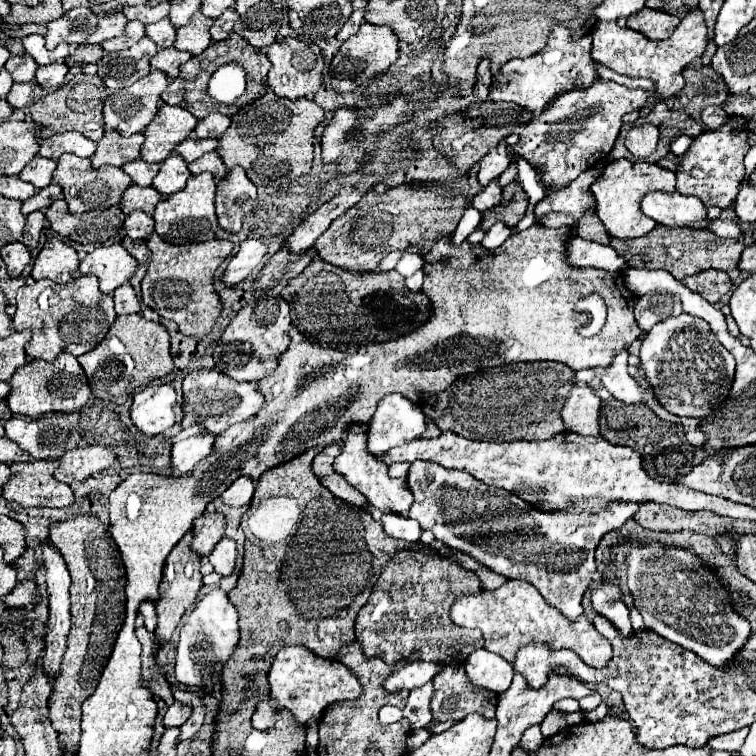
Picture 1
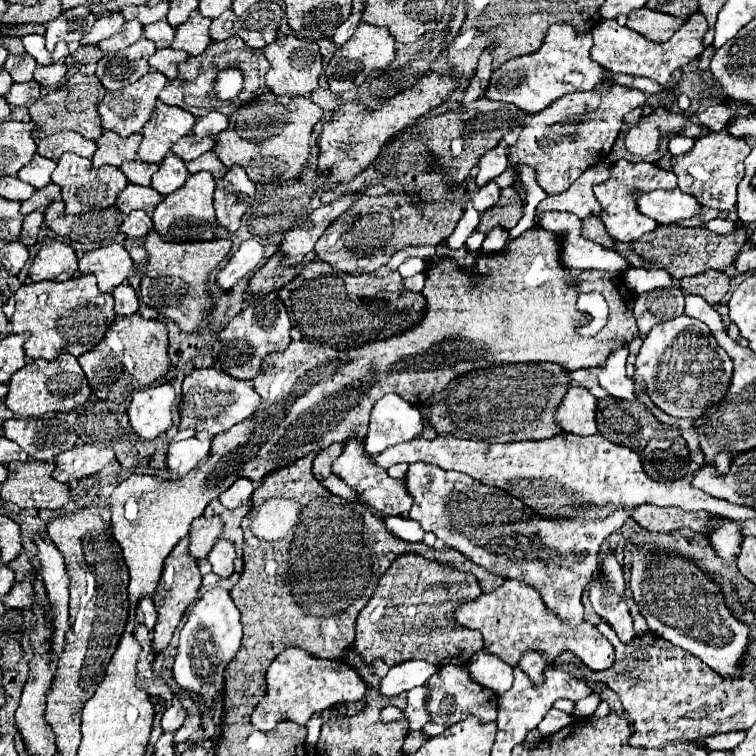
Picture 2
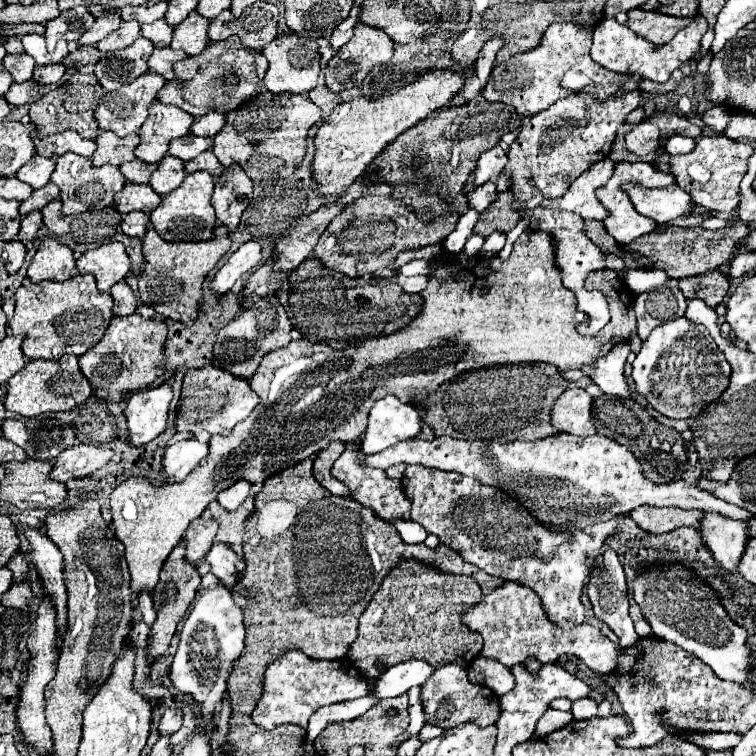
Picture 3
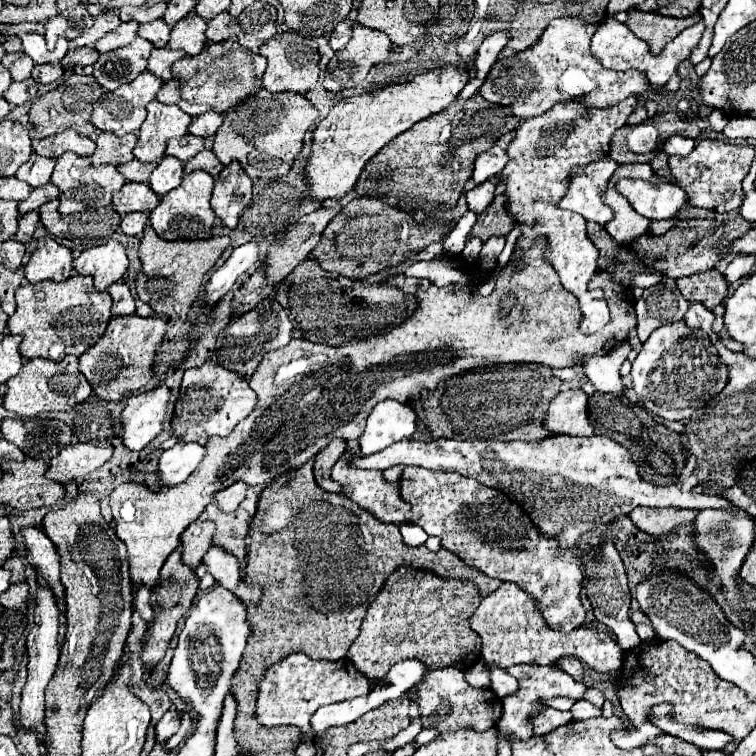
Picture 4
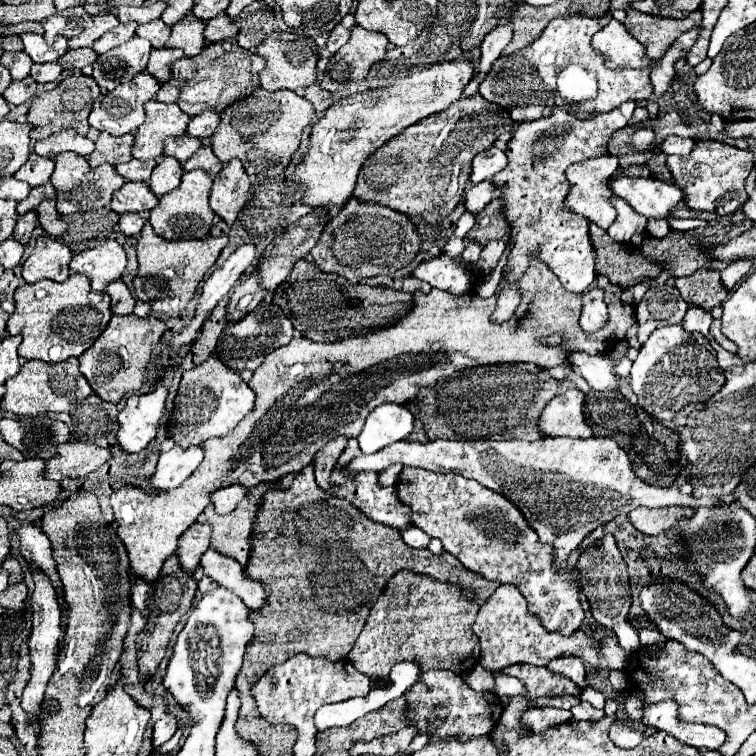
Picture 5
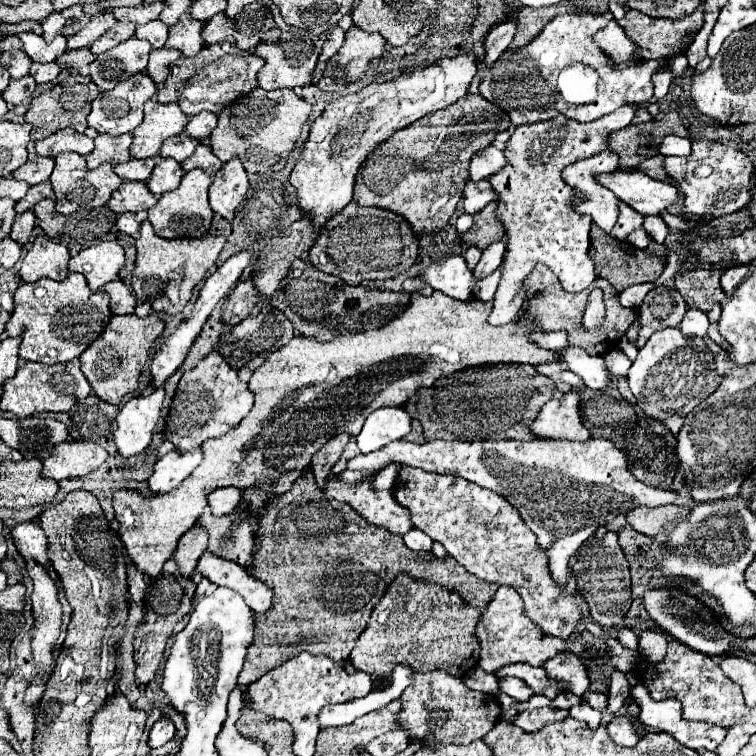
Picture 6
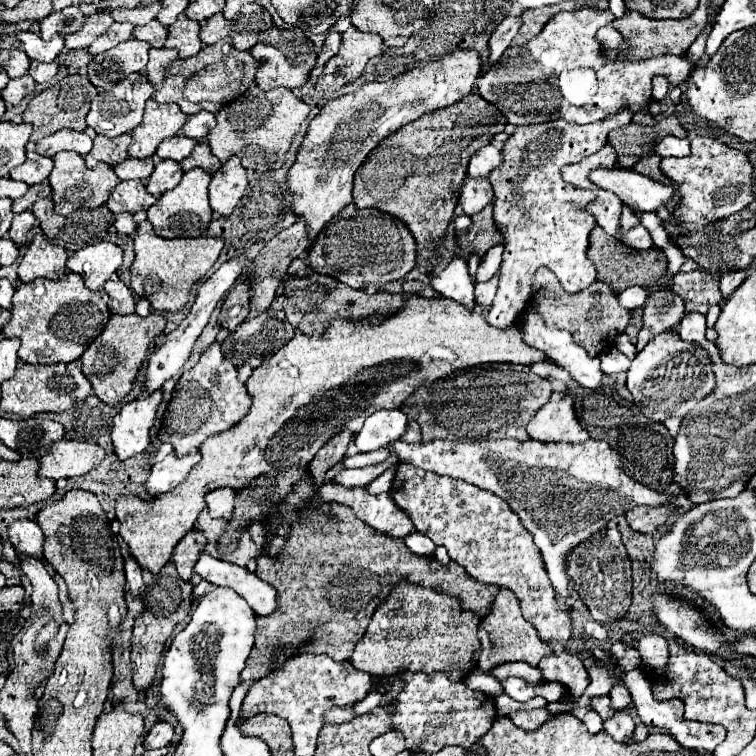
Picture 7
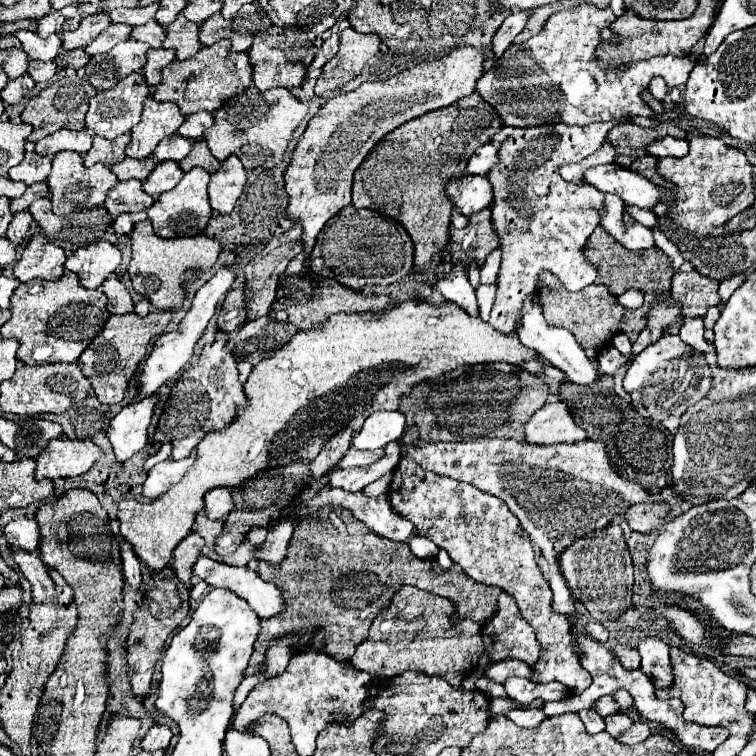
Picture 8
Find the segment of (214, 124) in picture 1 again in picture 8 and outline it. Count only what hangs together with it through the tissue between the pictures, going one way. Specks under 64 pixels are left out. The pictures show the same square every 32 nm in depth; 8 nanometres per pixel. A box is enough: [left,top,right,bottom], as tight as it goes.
[178,112,212,140]

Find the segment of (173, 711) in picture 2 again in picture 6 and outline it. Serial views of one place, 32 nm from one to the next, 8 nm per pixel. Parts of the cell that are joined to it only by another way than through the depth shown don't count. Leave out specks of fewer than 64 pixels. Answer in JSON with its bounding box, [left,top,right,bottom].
[148,718,174,748]

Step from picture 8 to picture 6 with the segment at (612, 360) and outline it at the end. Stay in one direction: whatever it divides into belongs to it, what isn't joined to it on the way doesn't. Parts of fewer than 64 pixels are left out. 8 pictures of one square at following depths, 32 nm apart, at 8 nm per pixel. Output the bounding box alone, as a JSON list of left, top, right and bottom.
[603,349,632,376]

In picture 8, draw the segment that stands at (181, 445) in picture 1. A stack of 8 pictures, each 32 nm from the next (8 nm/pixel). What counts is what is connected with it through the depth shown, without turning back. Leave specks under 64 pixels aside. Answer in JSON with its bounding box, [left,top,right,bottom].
[142,454,196,500]

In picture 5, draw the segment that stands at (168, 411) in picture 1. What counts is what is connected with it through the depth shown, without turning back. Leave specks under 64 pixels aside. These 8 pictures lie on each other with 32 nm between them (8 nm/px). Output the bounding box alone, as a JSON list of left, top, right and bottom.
[118,384,168,454]

